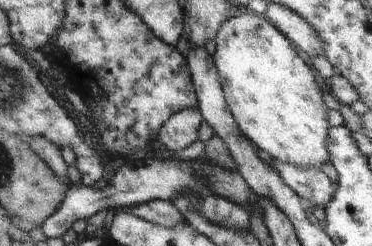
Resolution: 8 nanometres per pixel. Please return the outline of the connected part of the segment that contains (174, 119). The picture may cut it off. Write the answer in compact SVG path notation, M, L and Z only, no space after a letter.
M183 109L175 113L159 133L160 147L170 151L184 151L198 141L198 129L205 118L199 109Z

